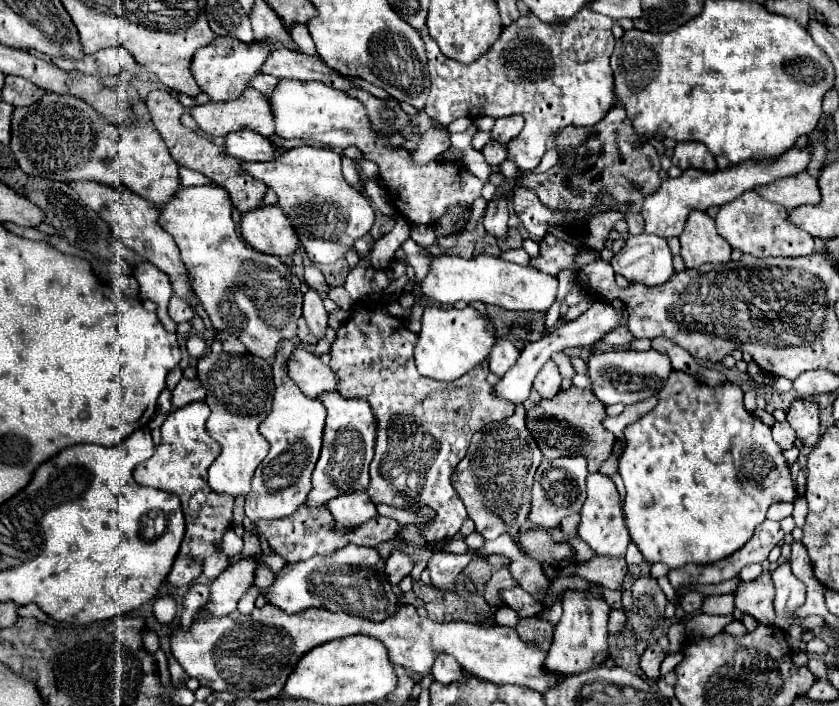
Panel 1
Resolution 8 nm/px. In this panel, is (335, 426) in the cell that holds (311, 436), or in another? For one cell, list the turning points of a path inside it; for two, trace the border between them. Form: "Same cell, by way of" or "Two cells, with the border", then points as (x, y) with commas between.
Two cells, with the border (307, 503), (308, 494), (312, 489), (311, 475), (321, 452), (325, 417), (327, 416), (324, 405), (317, 399)

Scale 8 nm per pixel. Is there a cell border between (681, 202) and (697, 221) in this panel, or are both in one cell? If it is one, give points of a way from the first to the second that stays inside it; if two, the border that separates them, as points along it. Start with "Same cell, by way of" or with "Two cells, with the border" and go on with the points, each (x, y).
Two cells, with the border (679, 237), (682, 233), (682, 230), (684, 229), (684, 224), (686, 223), (688, 214), (690, 212), (696, 210), (706, 211)

